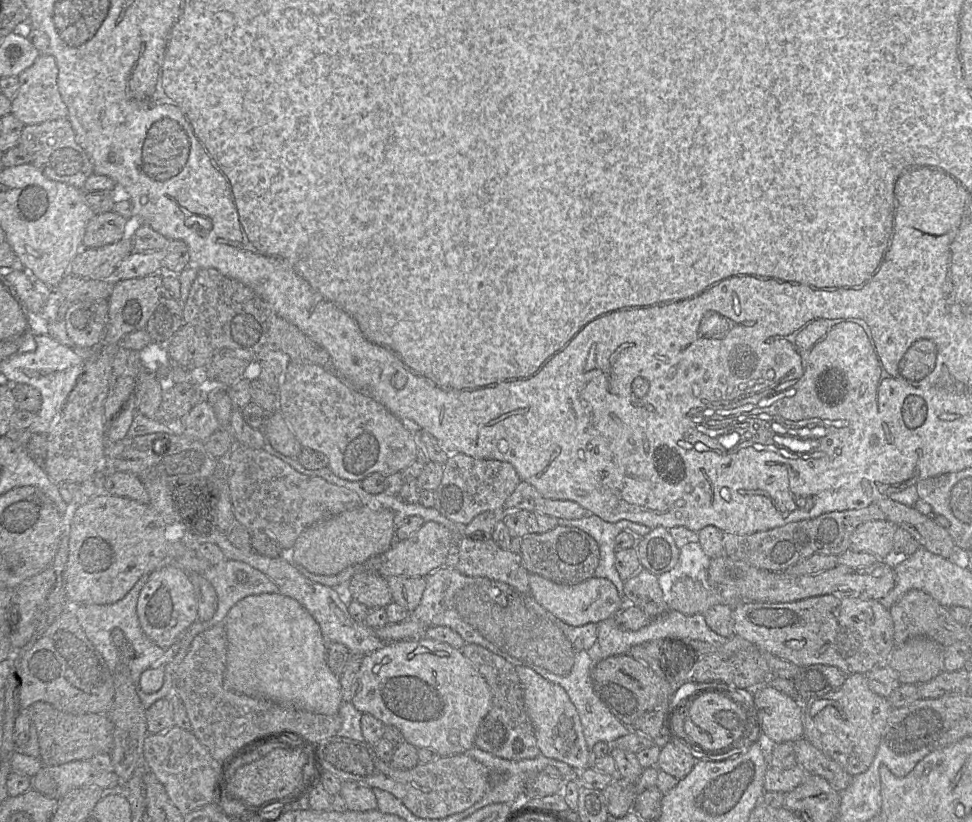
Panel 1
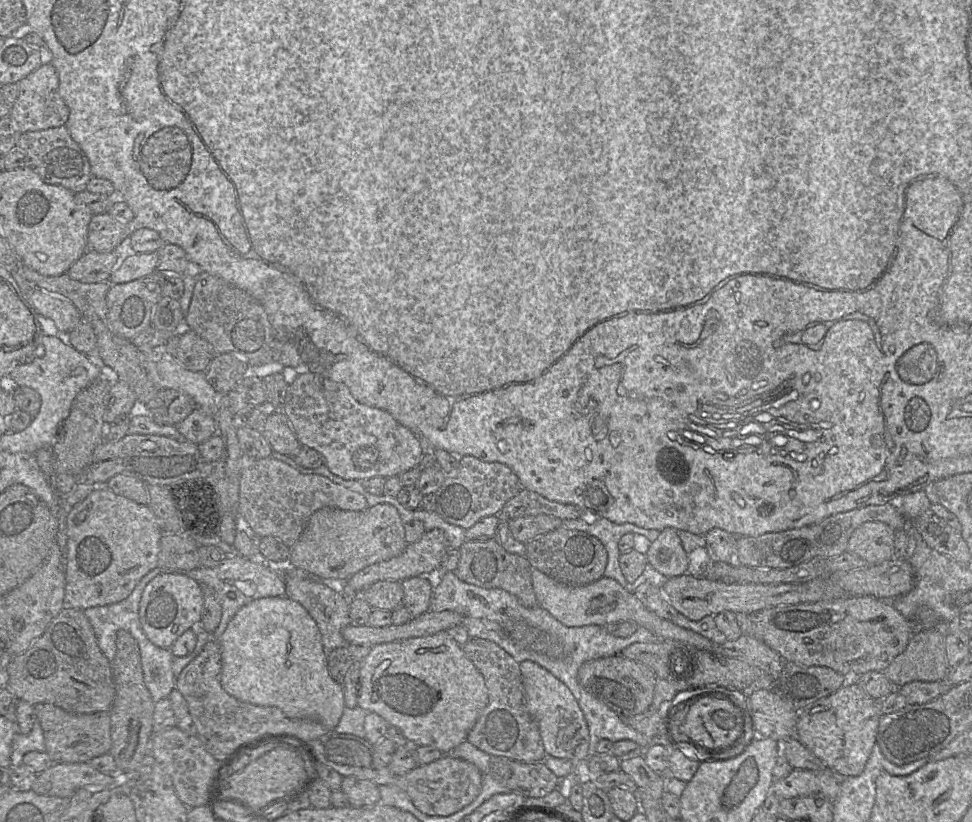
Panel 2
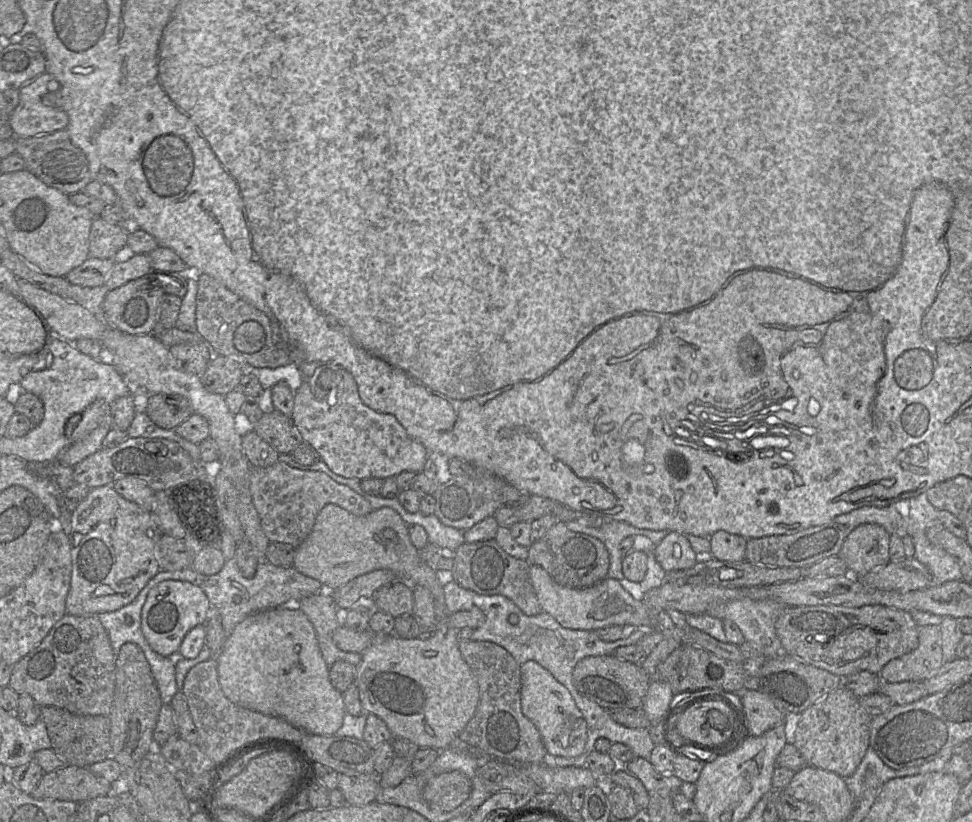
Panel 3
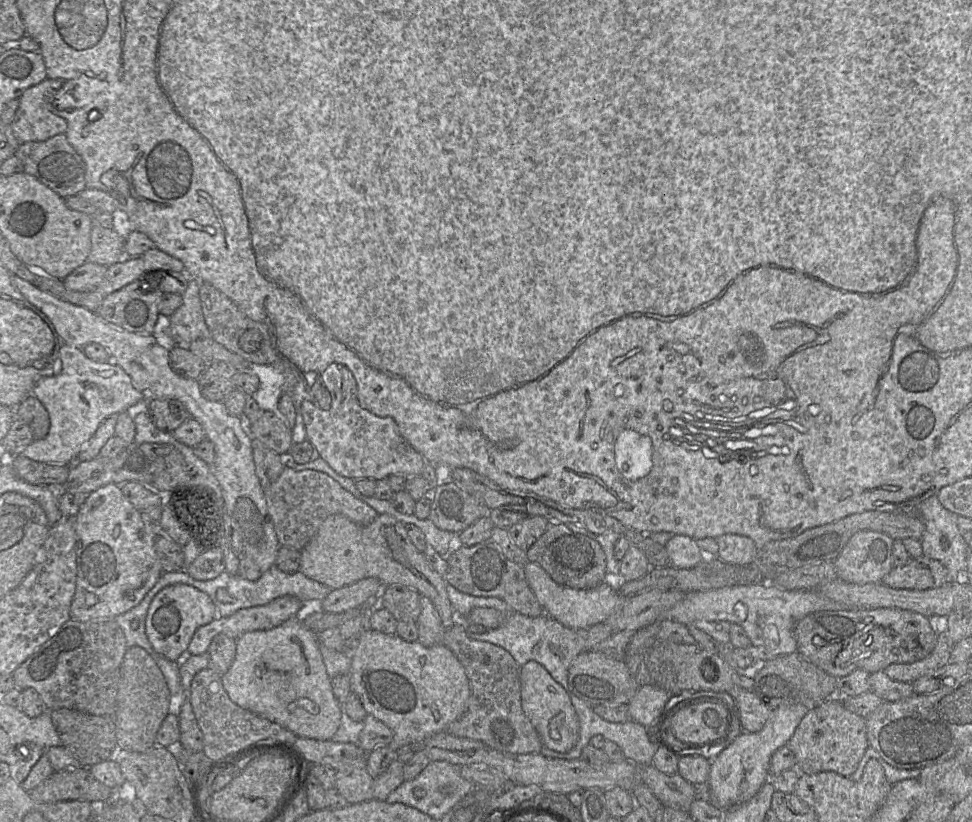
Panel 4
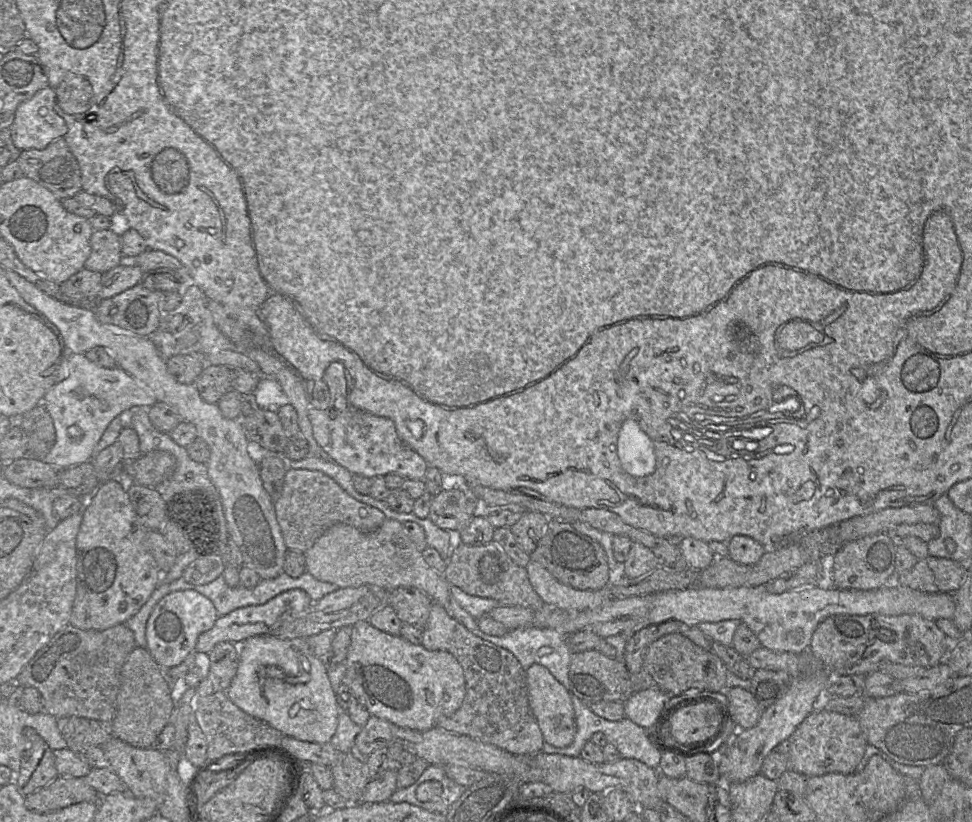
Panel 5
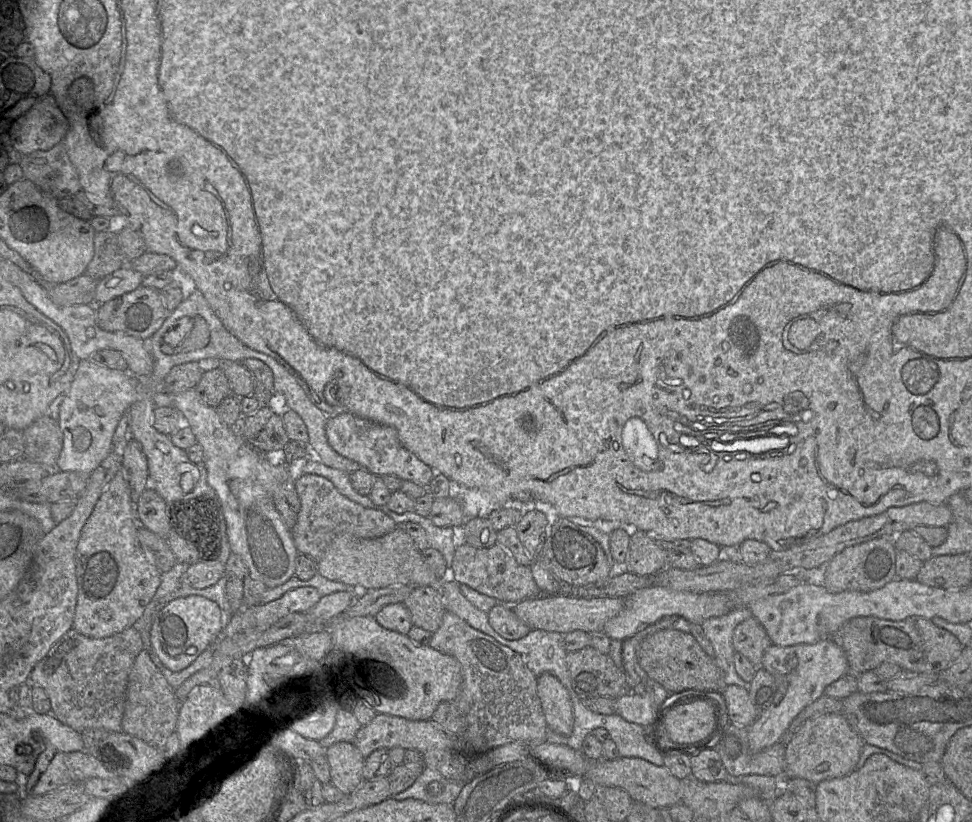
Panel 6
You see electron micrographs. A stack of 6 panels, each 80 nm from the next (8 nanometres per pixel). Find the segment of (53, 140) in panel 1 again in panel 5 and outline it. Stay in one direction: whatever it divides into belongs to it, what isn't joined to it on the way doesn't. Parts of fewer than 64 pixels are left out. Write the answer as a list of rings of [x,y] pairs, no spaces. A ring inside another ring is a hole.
[[[64,137],[55,139],[44,149],[21,151],[17,161],[24,176],[35,180],[60,200],[74,197],[82,190],[78,161]]]

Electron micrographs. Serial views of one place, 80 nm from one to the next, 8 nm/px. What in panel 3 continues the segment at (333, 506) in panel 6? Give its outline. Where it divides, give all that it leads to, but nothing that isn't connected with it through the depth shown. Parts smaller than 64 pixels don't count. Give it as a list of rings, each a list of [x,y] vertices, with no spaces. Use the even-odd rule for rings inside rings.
[[[284,462],[268,467],[251,467],[250,493],[252,502],[258,512],[261,527],[270,542],[281,542],[297,548],[311,532],[316,517],[327,504],[336,504],[355,515],[366,515],[373,509],[370,503],[346,485],[339,484],[328,475],[319,471],[306,471],[292,468]]]

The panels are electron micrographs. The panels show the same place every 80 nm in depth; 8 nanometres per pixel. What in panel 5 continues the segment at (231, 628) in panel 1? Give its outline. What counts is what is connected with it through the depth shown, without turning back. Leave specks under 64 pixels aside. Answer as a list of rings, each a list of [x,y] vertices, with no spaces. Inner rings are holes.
[[[265,634],[250,637],[238,645],[238,669],[227,689],[230,700],[246,713],[267,722],[284,735],[313,743],[330,742],[338,727],[341,710],[327,674],[326,662],[312,652],[307,639],[286,639]]]

